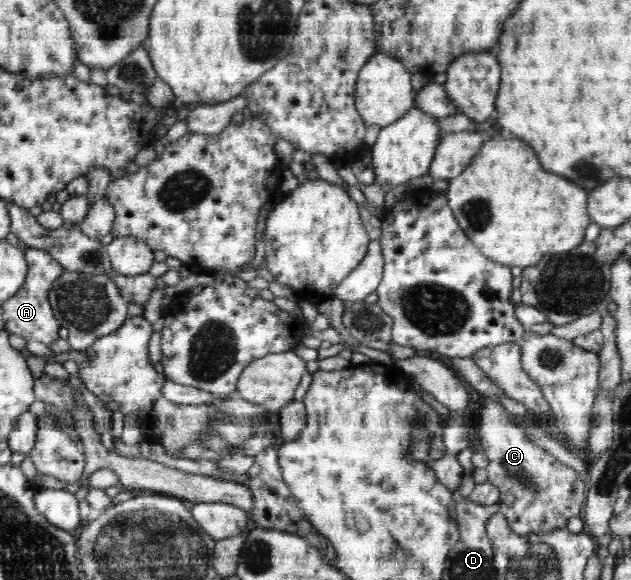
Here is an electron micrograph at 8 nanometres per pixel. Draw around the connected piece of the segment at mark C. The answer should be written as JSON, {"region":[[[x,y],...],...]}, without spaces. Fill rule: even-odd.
{"region":[[[485,397],[480,409],[479,438],[489,460],[486,467],[488,481],[499,489],[500,512],[505,515],[511,531],[516,535],[523,536],[565,528],[571,516],[581,516],[588,490],[586,479],[580,479],[575,470],[553,458],[547,450],[530,440],[523,426],[516,423],[514,416],[489,397]]]}

